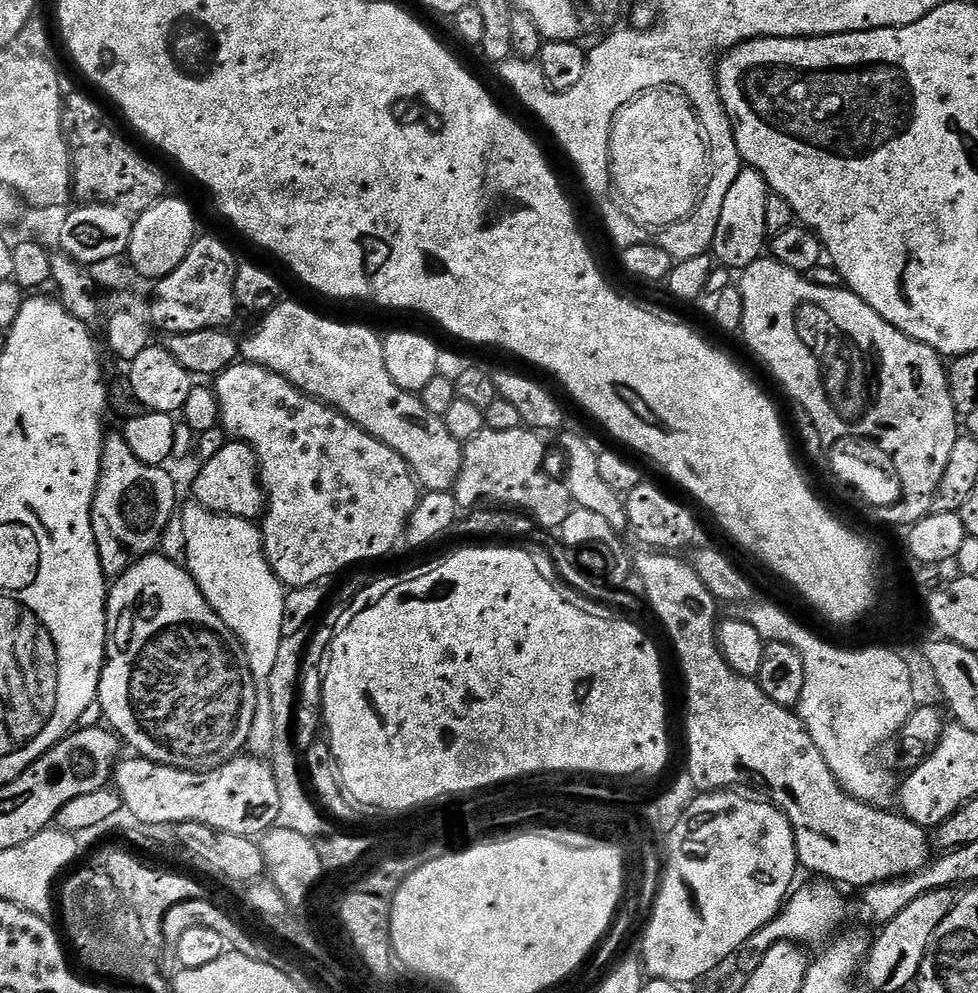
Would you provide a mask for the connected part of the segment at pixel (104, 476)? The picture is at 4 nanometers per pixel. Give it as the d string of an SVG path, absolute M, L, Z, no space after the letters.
M105 435L100 477L92 503L92 525L105 577L115 578L143 556L160 548L160 538L172 516L177 515L176 484L167 467L148 464L130 450L123 435Z

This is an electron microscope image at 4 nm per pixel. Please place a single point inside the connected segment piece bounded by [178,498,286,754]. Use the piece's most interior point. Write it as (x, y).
(224, 554)

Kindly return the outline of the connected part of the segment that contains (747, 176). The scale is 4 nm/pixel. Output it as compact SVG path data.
M741 167L738 178L734 178L722 202L722 214L718 214L718 230L714 230L714 242L710 249L711 255L723 267L743 270L765 255L770 240L766 226L766 202L769 195L770 189L764 175L756 168Z

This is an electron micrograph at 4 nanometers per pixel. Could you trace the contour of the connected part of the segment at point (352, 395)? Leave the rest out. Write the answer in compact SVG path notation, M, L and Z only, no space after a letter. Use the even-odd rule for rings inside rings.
M287 298L281 299L274 307L267 309L263 313L264 321L260 324L260 329L253 334L247 341L241 343L240 356L249 364L260 364L270 371L277 372L284 379L289 380L299 391L304 392L308 396L312 396L316 400L320 400L324 404L328 404L332 408L336 408L343 415L354 421L363 432L369 432L374 438L378 438L382 442L386 442L386 446L390 446L390 450L398 450L398 454L402 454L402 458L406 458L406 462L412 468L412 473L416 475L416 479L421 489L430 492L452 492L456 487L456 479L460 473L462 466L462 458L464 457L464 449L461 441L454 438L454 434L450 434L450 430L446 430L443 419L441 417L430 414L430 410L426 410L426 406L422 406L419 395L402 390L402 386L398 386L398 382L394 382L394 378L390 378L390 370L386 370L386 358L384 357L384 342L381 333L376 333L372 328L363 328L360 324L343 324L340 320L327 320L324 316L319 316L312 308L307 308L304 304L295 304Z

